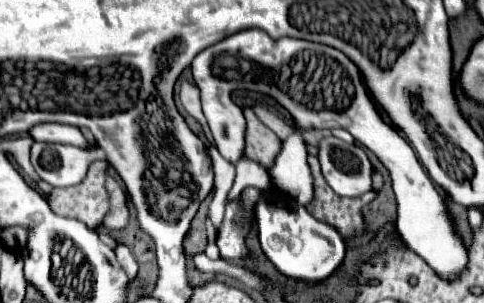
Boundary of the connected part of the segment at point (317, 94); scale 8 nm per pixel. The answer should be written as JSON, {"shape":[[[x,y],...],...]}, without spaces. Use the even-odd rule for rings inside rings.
{"shape":[[[245,29],[201,51],[195,57],[191,69],[193,79],[201,89],[201,99],[209,99],[209,95],[231,95],[231,91],[235,89],[249,89],[273,97],[281,107],[291,113],[297,131],[295,135],[285,139],[281,155],[277,155],[273,167],[268,171],[275,189],[293,195],[301,205],[309,205],[313,199],[313,175],[307,163],[307,145],[303,133],[309,129],[343,127],[355,137],[355,141],[373,151],[383,167],[389,171],[393,191],[397,195],[395,227],[407,247],[421,255],[443,279],[453,279],[467,265],[467,249],[453,229],[443,197],[437,193],[433,181],[417,161],[417,155],[411,149],[409,141],[391,123],[385,123],[363,85],[359,67],[345,53],[329,45],[301,41],[293,37],[283,37],[275,41],[261,29]],[[241,59],[257,65],[241,65]],[[303,79],[305,91],[293,93],[293,97],[289,93],[283,93],[275,85],[277,81],[285,81],[291,85],[291,81]]]}

